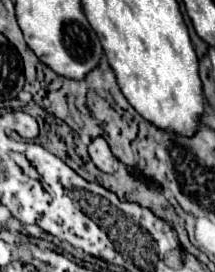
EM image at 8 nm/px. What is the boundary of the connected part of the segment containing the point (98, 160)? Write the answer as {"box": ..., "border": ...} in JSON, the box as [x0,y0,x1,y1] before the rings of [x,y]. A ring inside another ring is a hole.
{"box":[89,138,117,174],"border":[[[95,138],[91,144],[89,144],[89,156],[93,160],[93,164],[103,170],[103,172],[109,172],[113,174],[115,172],[115,166],[117,166],[117,160],[113,158],[107,142],[103,138]]]}

